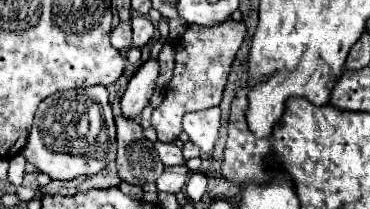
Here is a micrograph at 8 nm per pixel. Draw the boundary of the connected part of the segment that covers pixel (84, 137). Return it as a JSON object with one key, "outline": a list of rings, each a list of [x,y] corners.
{"outline":[[[90,86],[48,96],[36,112],[22,154],[52,180],[74,180],[76,176],[104,170],[116,160],[116,126],[108,90],[104,86]]]}

